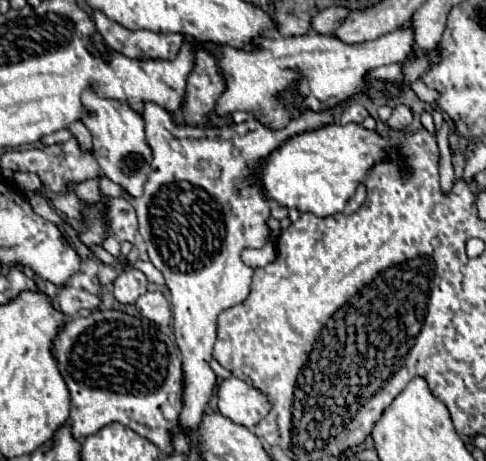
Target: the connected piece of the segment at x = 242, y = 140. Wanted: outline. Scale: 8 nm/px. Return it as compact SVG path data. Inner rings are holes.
M146 103L144 107L144 123L146 123L146 141L154 151L152 173L144 187L142 197L132 199L132 207L136 209L140 235L144 237L150 261L158 267L170 287L172 315L174 315L174 335L176 343L182 351L184 365L184 409L180 415L180 425L188 429L196 429L200 419L208 407L208 399L216 387L216 375L210 369L212 347L216 339L216 321L218 313L234 303L242 303L250 291L250 279L254 275L252 267L246 267L240 259L242 249L246 247L264 247L270 229L266 221L270 219L268 199L262 195L262 187L258 183L258 163L262 155L270 155L286 135L296 135L298 131L310 131L314 127L322 127L322 123L332 123L334 117L348 107L338 105L330 111L304 111L298 119L292 119L286 129L270 131L262 127L254 117L250 117L242 125L188 125L184 121L176 121L170 113L162 111L162 107L154 103Z

